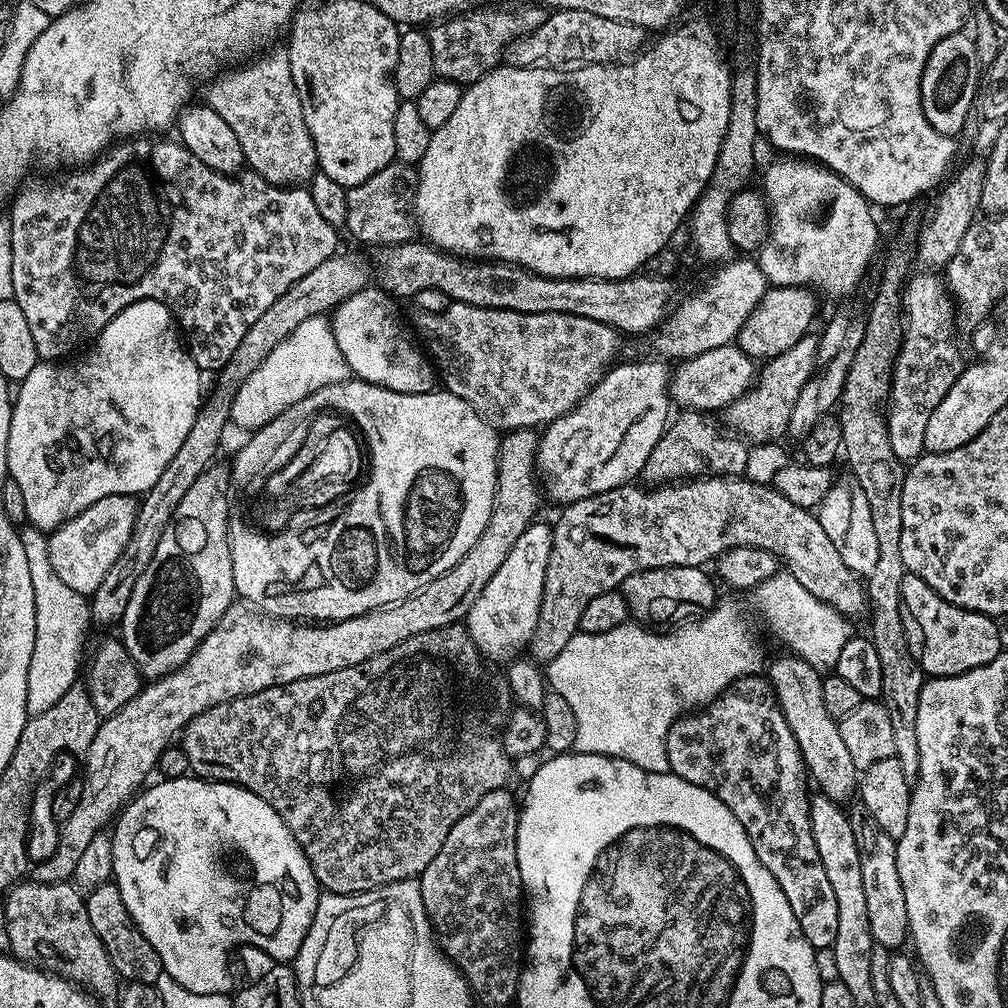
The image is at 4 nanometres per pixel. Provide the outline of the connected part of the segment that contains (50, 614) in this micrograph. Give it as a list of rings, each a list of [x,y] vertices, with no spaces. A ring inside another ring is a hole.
[[[24,526],[19,529],[19,534],[26,550],[26,566],[30,566],[36,611],[34,654],[30,654],[30,670],[26,674],[26,713],[33,717],[50,710],[68,690],[77,687],[76,674],[82,670],[80,638],[84,634],[84,627],[90,624],[90,604],[55,572],[41,529]]]

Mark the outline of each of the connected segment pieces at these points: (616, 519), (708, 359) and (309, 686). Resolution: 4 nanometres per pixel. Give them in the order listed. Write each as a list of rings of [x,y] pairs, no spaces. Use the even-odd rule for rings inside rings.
[[[627,483],[621,488],[615,488],[597,496],[587,496],[584,500],[571,501],[565,507],[568,509],[561,514],[560,521],[554,524],[552,554],[547,566],[543,604],[540,607],[538,626],[532,631],[530,641],[533,652],[531,655],[537,661],[553,660],[562,652],[562,646],[566,646],[566,642],[570,642],[570,638],[574,638],[576,633],[580,631],[582,610],[586,610],[586,606],[591,600],[598,598],[598,594],[617,591],[626,578],[639,573],[636,569],[638,566],[636,554],[634,554],[634,550],[630,550],[632,538],[636,538],[636,534],[632,536],[632,532],[628,532],[628,528],[640,528],[640,524],[636,524],[638,520],[630,520],[630,524],[628,524],[628,516],[632,518],[632,516],[636,516],[636,512],[642,510],[642,508],[636,508],[636,504],[638,504],[636,498],[642,500],[642,496],[630,494],[632,487],[631,483]]]
[[[735,343],[718,346],[714,350],[706,350],[706,354],[698,354],[683,361],[680,369],[675,369],[670,386],[671,397],[680,403],[681,409],[716,410],[727,409],[742,396],[747,396],[757,383],[757,361],[746,355]]]
[[[463,623],[442,626],[438,630],[426,630],[422,634],[414,634],[414,638],[406,638],[406,642],[394,646],[394,650],[386,650],[386,654],[378,654],[366,662],[358,662],[358,666],[346,666],[342,670],[334,670],[330,674],[318,674],[305,680],[295,680],[278,688],[267,688],[249,696],[240,696],[238,699],[229,702],[229,704],[215,704],[214,707],[206,709],[202,714],[198,714],[183,728],[182,737],[184,736],[184,740],[182,740],[182,747],[186,750],[186,758],[190,758],[190,769],[197,777],[205,780],[238,784],[240,787],[258,794],[258,798],[266,801],[280,815],[282,822],[286,822],[286,826],[294,834],[294,838],[299,840],[302,850],[316,875],[316,883],[320,885],[325,893],[337,892],[339,896],[355,896],[357,892],[369,892],[399,880],[416,880],[424,873],[426,866],[430,866],[430,862],[434,862],[438,850],[442,850],[442,842],[446,842],[450,830],[454,830],[456,823],[467,812],[474,810],[474,806],[478,806],[478,802],[482,802],[482,798],[486,798],[486,794],[503,789],[507,785],[504,783],[512,776],[514,760],[513,757],[508,755],[508,751],[504,749],[504,742],[500,737],[506,723],[506,712],[500,709],[500,704],[496,701],[495,694],[492,693],[492,684],[488,681],[488,672],[484,669],[483,659],[485,660],[485,657],[480,649],[477,648],[475,642],[472,641],[472,636]]]

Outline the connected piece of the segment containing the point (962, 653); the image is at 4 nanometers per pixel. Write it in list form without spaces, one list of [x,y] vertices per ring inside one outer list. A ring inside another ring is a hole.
[[[911,574],[904,575],[900,603],[904,605],[907,619],[911,623],[913,620],[920,631],[918,659],[920,669],[929,677],[957,676],[978,666],[986,666],[1002,651],[1000,628],[996,625],[999,623],[993,617],[946,602],[946,598],[942,598],[930,586],[926,586],[922,578]]]

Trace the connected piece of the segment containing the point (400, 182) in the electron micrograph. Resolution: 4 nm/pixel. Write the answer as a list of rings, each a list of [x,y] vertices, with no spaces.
[[[394,162],[374,174],[366,182],[347,189],[346,230],[366,244],[409,243],[415,236],[413,206],[416,199],[416,170],[413,165]]]

